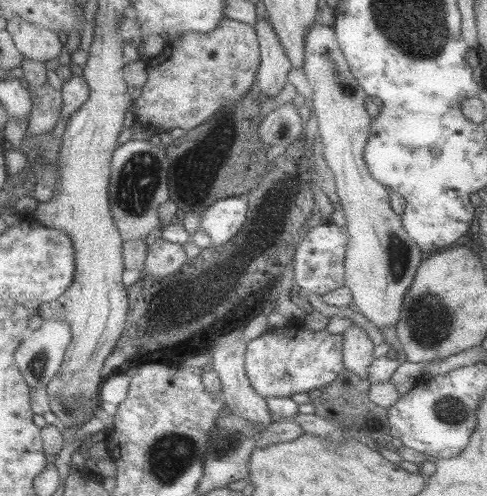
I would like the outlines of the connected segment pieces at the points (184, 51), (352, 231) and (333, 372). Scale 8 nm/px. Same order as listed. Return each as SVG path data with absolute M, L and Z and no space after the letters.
M225 16L212 32L184 31L180 37L172 37L158 57L148 62L148 79L142 93L133 101L136 117L140 125L147 129L156 128L164 132L180 128L185 132L200 128L206 120L217 114L224 106L238 104L256 85L256 75L261 62L256 29L250 24L238 22Z
M320 19L314 20L310 30L304 36L305 64L303 72L313 89L313 110L319 126L319 137L323 144L324 160L334 174L339 202L344 209L347 232L350 236L346 247L345 285L352 291L353 304L359 308L372 324L381 331L384 328L395 327L400 320L400 310L404 296L416 276L417 268L422 262L422 250L416 241L406 232L403 220L392 209L389 189L377 182L368 165L364 161L364 146L370 138L370 124L372 118L366 109L366 98L369 95L359 86L358 80L352 75L350 65L337 42L335 30L332 26L322 25Z
M288 320L282 328L266 331L259 338L248 342L245 356L245 372L254 390L264 398L268 396L291 397L299 392L308 392L313 388L320 388L330 384L340 372L345 369L344 343L341 334L330 334L326 328L320 332L310 331L303 320Z

